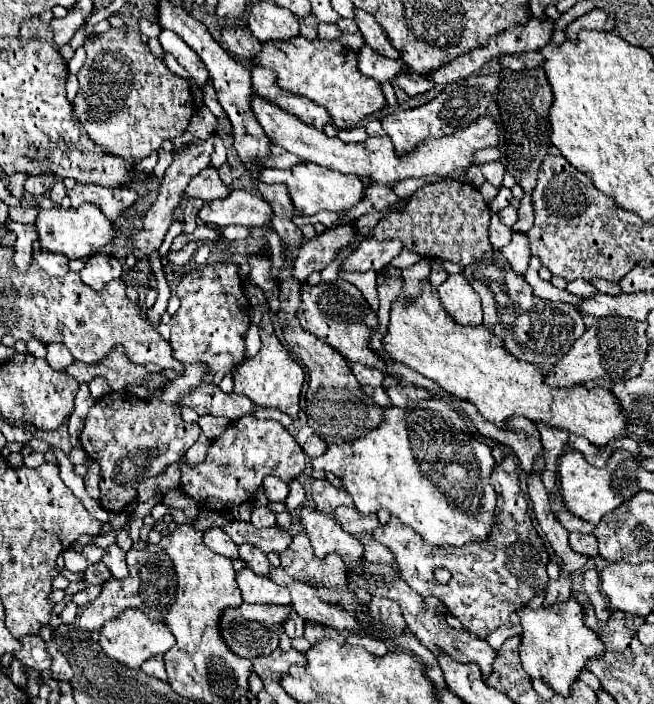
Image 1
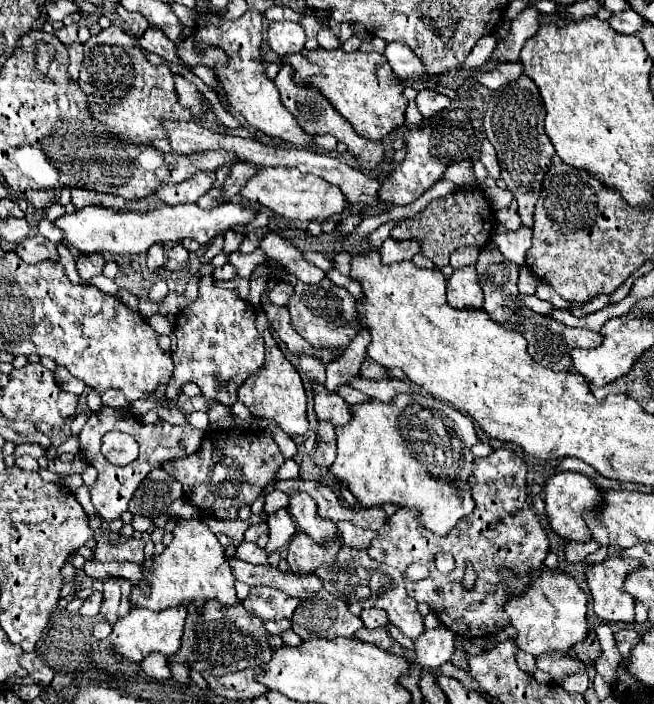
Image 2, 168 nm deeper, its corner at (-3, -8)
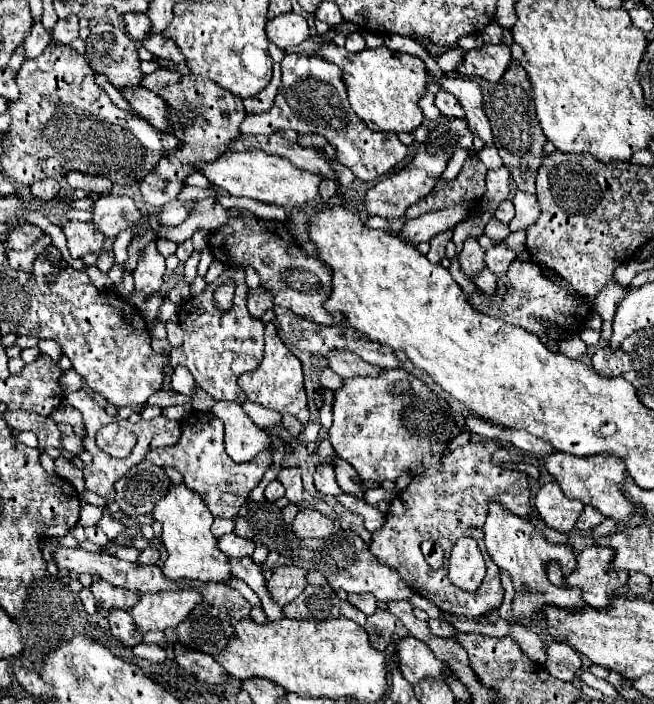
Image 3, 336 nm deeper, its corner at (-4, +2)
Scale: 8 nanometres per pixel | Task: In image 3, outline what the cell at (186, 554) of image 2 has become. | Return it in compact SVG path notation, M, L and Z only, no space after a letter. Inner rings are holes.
M170 483L164 499L156 503L152 517L156 521L162 521L162 543L168 549L168 559L162 571L168 579L174 579L174 581L198 579L198 581L218 581L220 583L232 577L228 557L224 557L224 553L216 549L216 537L210 531L214 517L198 493L194 493L184 483L180 485Z

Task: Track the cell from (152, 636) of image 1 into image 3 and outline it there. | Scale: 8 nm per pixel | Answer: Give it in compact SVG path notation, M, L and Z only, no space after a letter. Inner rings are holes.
M176 589L176 591L160 591L142 595L140 603L134 605L128 613L134 617L140 631L164 631L168 627L176 627L182 623L188 613L200 605L200 593L196 589Z

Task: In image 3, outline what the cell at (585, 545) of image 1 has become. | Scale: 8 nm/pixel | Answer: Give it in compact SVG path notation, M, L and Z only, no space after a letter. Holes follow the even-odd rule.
M586 505L584 511L580 513L578 521L576 521L576 529L582 529L582 531L590 531L594 529L598 523L602 523L604 515L594 507L594 505Z

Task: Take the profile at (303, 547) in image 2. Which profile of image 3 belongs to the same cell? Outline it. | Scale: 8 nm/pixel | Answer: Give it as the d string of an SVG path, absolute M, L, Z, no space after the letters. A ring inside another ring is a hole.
M302 505L298 515L292 521L292 527L294 527L298 537L316 537L316 539L320 539L320 537L332 535L334 529L338 529L338 523L334 523L330 517L322 515L314 507Z

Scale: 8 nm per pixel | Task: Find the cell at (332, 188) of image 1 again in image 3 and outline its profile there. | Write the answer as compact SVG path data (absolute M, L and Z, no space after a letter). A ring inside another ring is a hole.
M228 149L212 163L200 163L196 167L212 187L224 189L230 195L236 197L250 197L262 203L274 203L286 209L304 207L308 201L312 201L318 195L320 177L312 177L312 173L304 173L304 169L296 169L288 159L280 155L266 155L260 149L254 151L232 151Z

